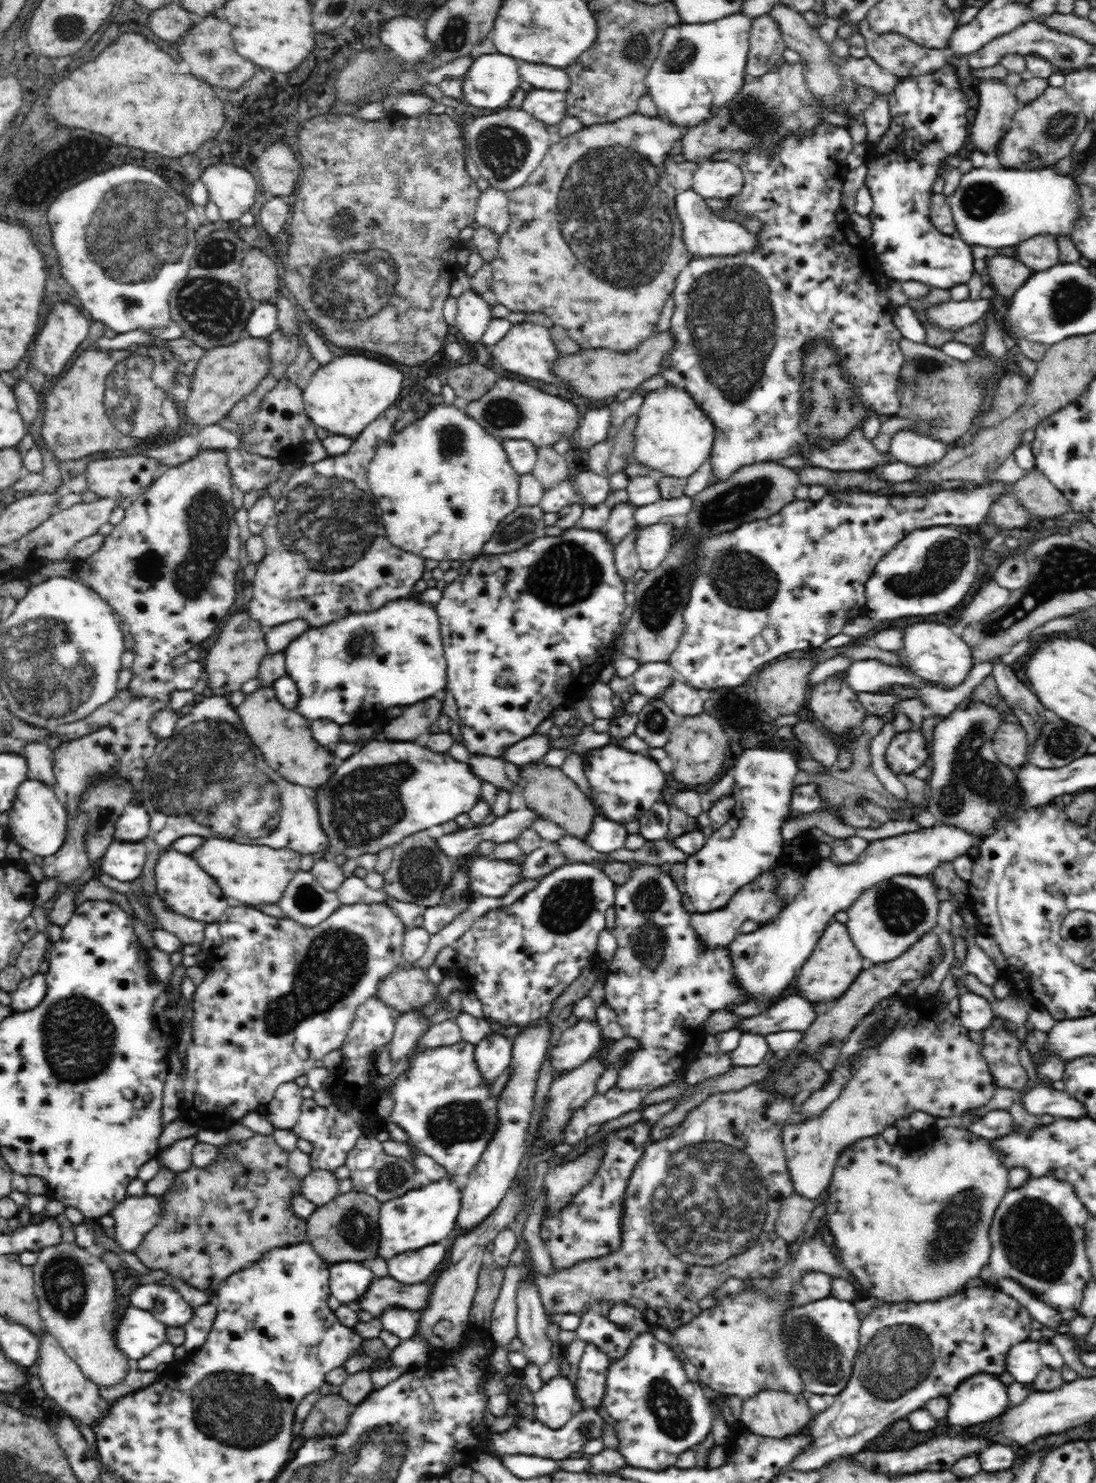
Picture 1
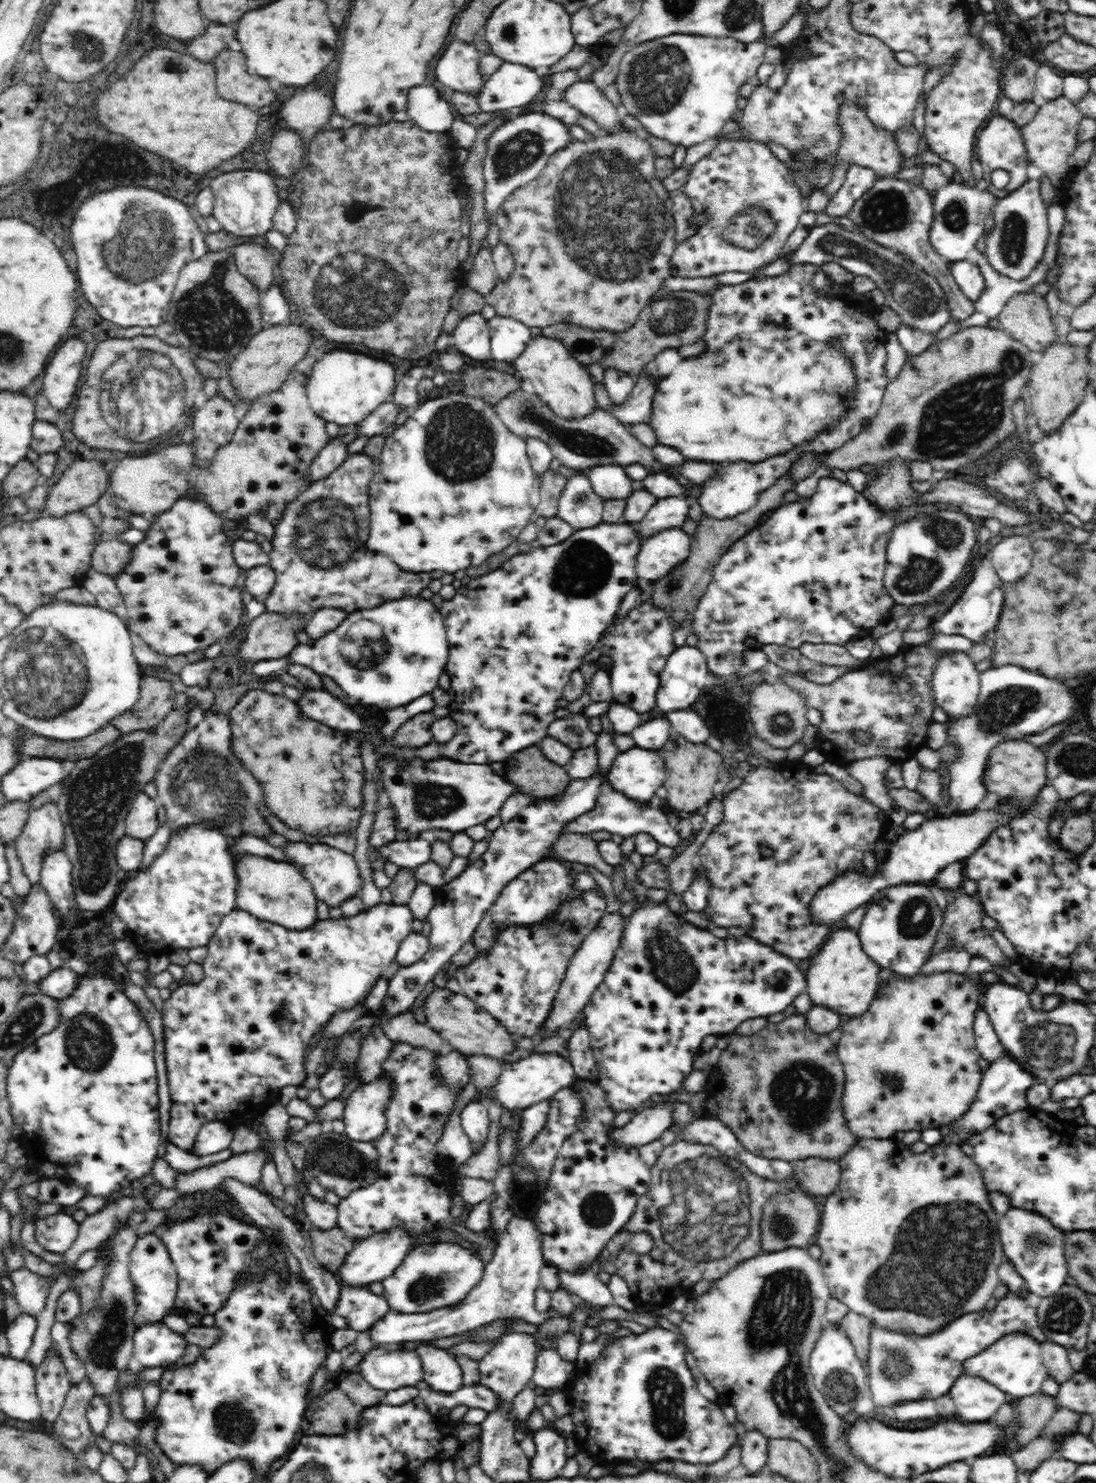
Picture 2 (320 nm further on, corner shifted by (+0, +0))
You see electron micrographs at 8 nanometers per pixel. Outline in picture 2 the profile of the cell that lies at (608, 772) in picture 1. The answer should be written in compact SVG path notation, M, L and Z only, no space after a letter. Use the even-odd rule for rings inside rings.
M636 746L619 752L607 773L612 788L639 804L649 804L665 778L665 762L658 752Z

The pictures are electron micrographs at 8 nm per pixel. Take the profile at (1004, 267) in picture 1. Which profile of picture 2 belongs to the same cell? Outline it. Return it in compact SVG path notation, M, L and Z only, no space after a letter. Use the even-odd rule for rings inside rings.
M1015 294L997 317L1001 324L999 328L1031 351L1042 353L1047 346L1064 341L1057 334L1058 319L1050 315L1046 300L1036 294Z

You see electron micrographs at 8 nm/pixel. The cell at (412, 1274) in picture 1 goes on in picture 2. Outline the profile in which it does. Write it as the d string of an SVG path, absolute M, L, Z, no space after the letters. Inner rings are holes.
M436 1242L414 1247L402 1264L381 1280L382 1296L397 1313L425 1313L458 1304L482 1280L485 1265L476 1252L456 1242Z

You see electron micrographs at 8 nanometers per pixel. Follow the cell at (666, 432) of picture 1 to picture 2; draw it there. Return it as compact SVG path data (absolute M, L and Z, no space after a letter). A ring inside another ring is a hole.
M780 325L762 326L762 330L756 329L750 333L742 333L742 338L734 338L728 341L721 349L716 352L716 356L711 353L701 352L693 357L683 357L676 364L676 368L665 376L658 383L658 390L655 392L655 399L652 405L651 427L655 430L659 444L672 446L685 456L686 460L704 462L762 462L763 459L772 458L774 454L786 454L787 451L794 450L798 442L810 442L822 426L830 426L838 414L846 414L846 406L842 406L842 398L846 394L854 394L854 374L850 374L850 362L846 362L846 354L838 346L830 346L830 342L814 342L806 334L799 330L782 330Z

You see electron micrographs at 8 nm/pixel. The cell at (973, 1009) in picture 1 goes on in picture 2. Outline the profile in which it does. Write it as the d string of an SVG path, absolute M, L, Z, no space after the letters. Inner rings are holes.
M982 1006L976 1011L973 1029L976 1046L982 1059L990 1064L996 1062L996 1060L1006 1058L1006 1051L1000 1043L1000 1039L994 1034L988 1013Z

